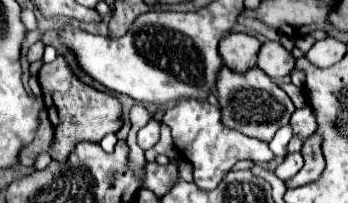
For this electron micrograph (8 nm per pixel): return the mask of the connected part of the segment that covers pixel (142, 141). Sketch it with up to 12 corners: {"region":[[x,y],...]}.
{"region":[[150,119],[138,131],[138,145],[154,147],[160,139],[160,121]]}

